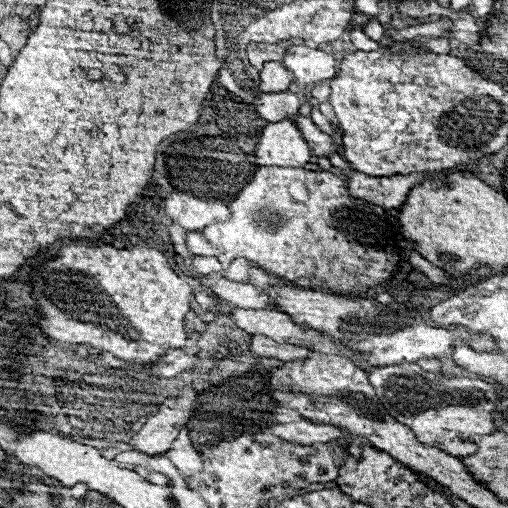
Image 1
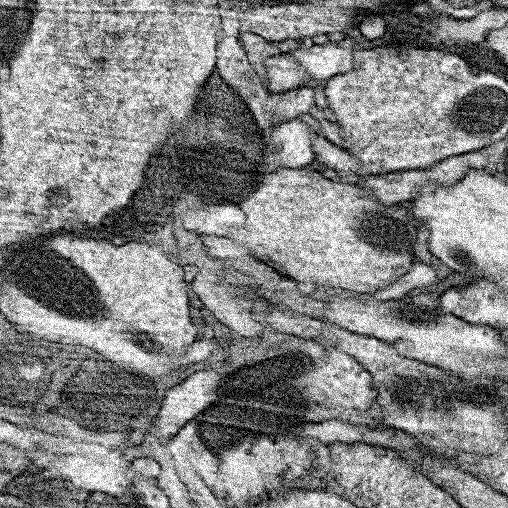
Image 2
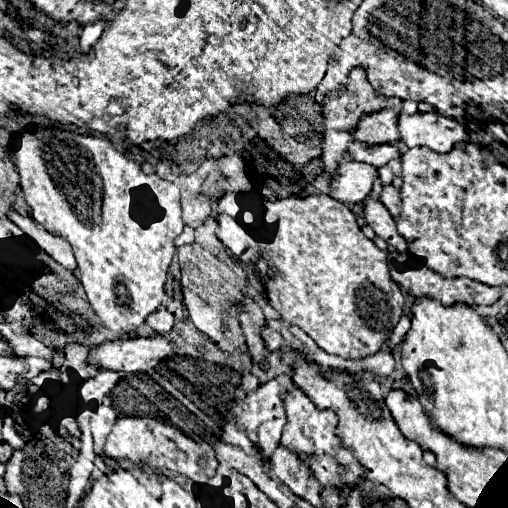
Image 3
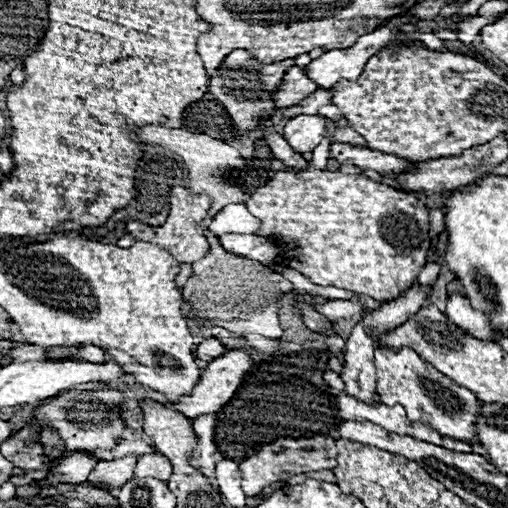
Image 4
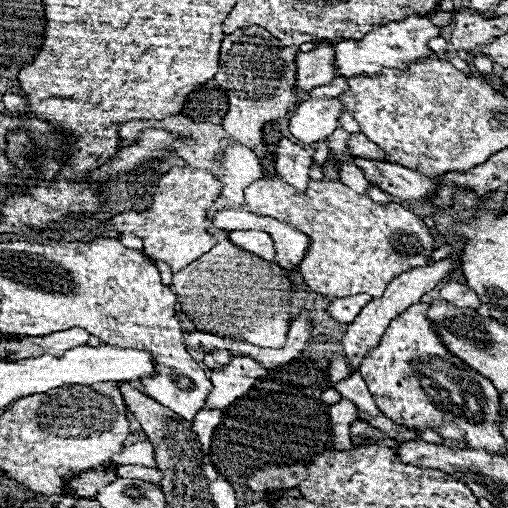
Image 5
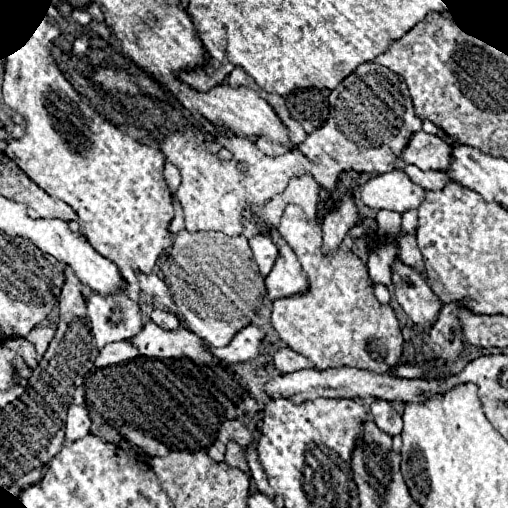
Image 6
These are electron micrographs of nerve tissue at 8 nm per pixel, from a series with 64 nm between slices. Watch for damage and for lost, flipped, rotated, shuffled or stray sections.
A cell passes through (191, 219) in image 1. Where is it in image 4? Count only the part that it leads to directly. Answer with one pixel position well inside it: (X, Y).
(234, 219)

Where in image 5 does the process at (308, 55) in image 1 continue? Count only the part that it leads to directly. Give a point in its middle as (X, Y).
(391, 47)

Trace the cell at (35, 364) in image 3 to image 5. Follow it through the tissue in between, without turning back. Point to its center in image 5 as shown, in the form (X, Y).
(85, 485)

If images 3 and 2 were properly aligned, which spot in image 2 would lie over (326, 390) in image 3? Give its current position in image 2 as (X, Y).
(388, 325)

